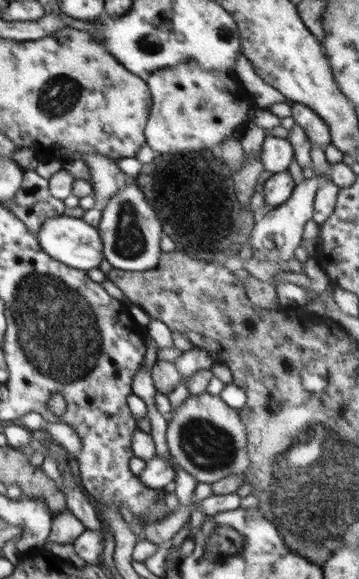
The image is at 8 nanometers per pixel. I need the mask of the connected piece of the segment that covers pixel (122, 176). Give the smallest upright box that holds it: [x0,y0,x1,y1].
[82,155,129,200]

